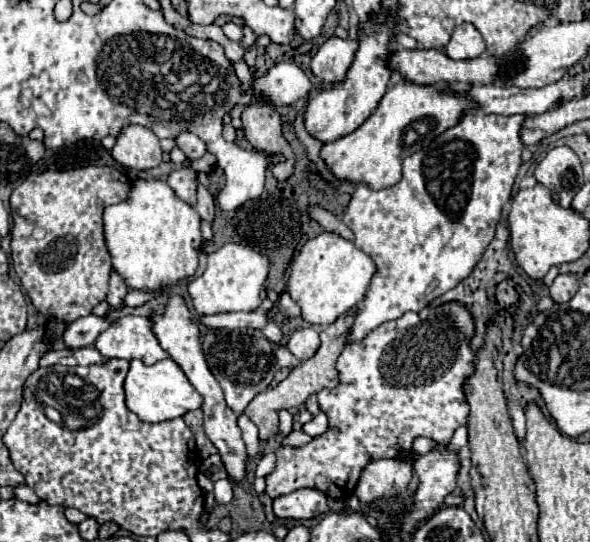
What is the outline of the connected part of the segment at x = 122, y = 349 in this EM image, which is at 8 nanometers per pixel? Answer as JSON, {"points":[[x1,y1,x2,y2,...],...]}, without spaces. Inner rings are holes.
{"points":[[133,314,111,322,109,328,97,336,95,348,107,358,139,358,145,364,155,364,157,360,167,358,167,352,159,346,149,328,149,318]]}

